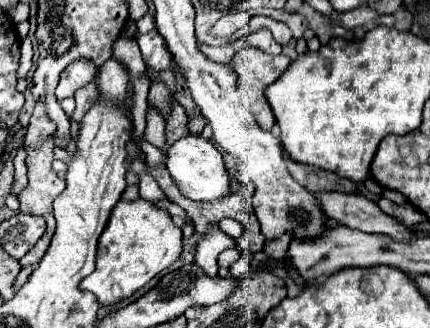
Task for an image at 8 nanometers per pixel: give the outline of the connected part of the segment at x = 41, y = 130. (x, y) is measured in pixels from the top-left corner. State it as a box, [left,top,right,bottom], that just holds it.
[18,99,66,267]

